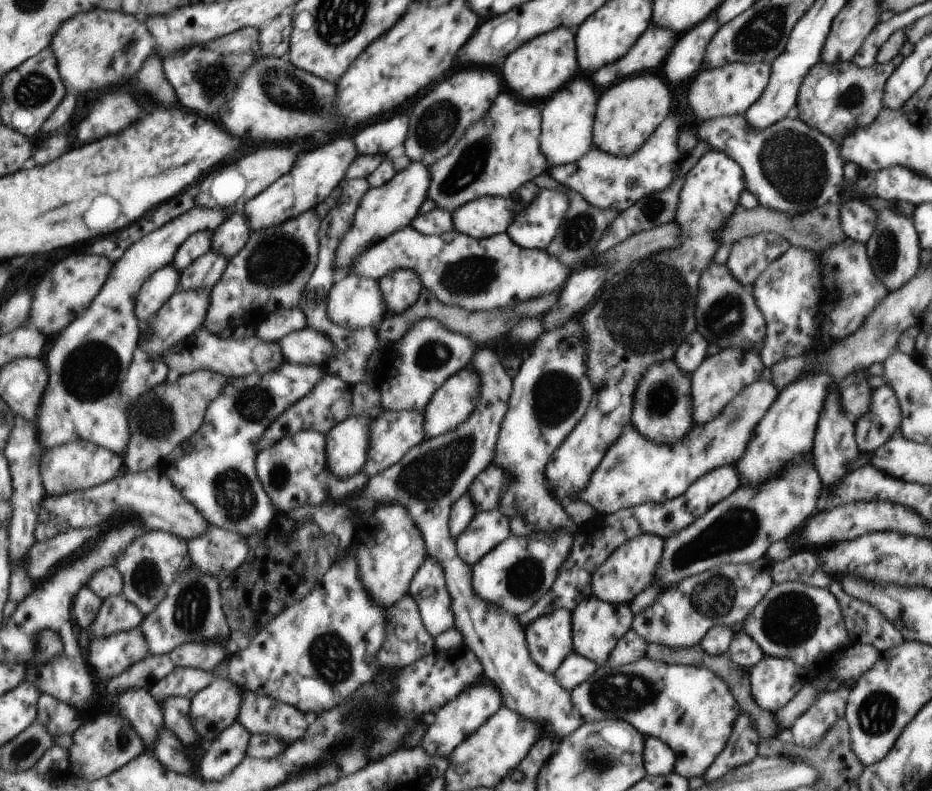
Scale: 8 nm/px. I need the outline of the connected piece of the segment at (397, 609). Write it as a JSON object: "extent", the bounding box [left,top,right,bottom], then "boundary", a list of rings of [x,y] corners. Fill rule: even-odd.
{"extent":[377,595,436,668],"boundary":[[[409,595],[403,596],[385,609],[384,635],[384,644],[377,654],[377,662],[381,662],[381,666],[393,666],[393,668],[407,666],[427,654],[436,652],[434,638],[423,628],[417,606]]]}

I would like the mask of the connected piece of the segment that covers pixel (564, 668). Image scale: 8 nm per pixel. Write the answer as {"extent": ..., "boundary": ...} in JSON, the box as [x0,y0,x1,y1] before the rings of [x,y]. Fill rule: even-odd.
{"extent":[555,650,598,691],"boundary":[[[572,650],[556,670],[555,680],[565,691],[571,691],[581,685],[585,678],[593,676],[597,668],[598,666],[591,659]]]}

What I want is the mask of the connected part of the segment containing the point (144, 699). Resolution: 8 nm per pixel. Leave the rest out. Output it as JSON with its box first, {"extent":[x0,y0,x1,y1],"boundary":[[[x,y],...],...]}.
{"extent":[116,688,166,750],"boundary":[[[129,688],[116,700],[118,713],[139,732],[147,750],[155,750],[159,730],[166,726],[163,710],[147,688]]]}

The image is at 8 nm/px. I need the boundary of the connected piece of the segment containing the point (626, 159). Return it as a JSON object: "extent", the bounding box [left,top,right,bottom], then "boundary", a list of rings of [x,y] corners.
{"extent":[545,116,681,212],"boundary":[[[669,116],[669,122],[665,122],[665,126],[657,126],[641,144],[641,148],[629,156],[612,156],[593,148],[585,152],[576,162],[553,166],[545,171],[557,184],[577,192],[592,206],[621,212],[629,209],[629,206],[636,205],[642,197],[666,190],[673,182],[673,178],[677,178],[681,166],[679,162],[681,156],[677,152],[677,134],[679,134],[677,118]]]}

